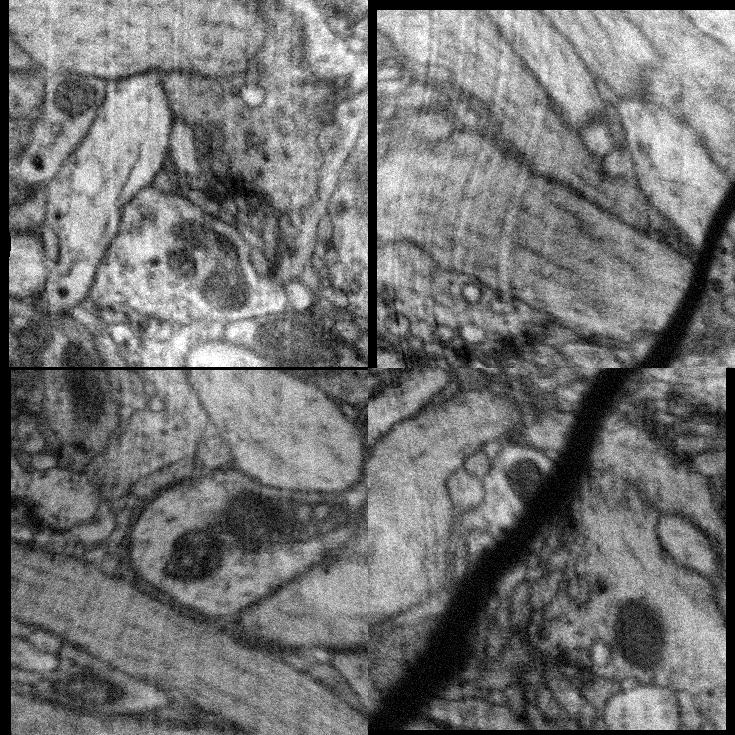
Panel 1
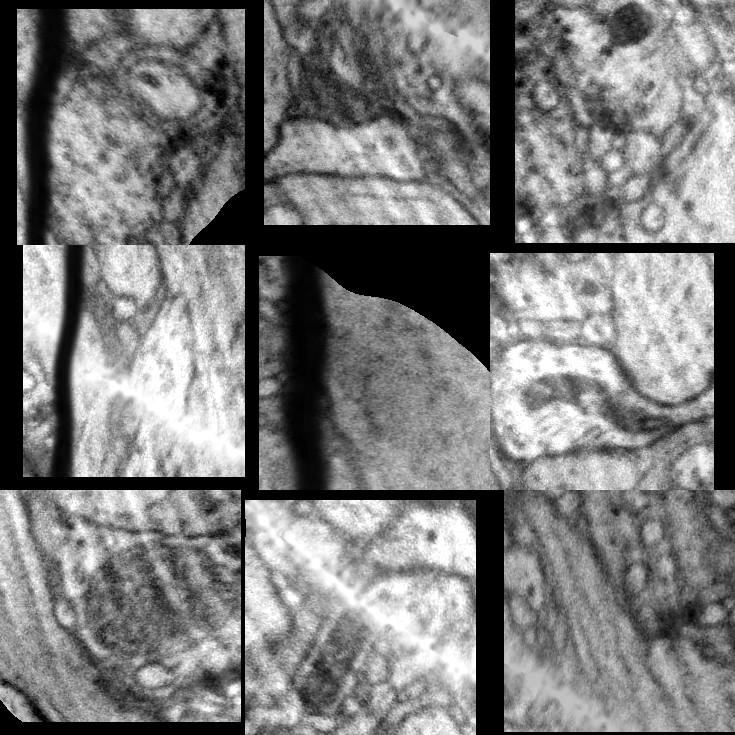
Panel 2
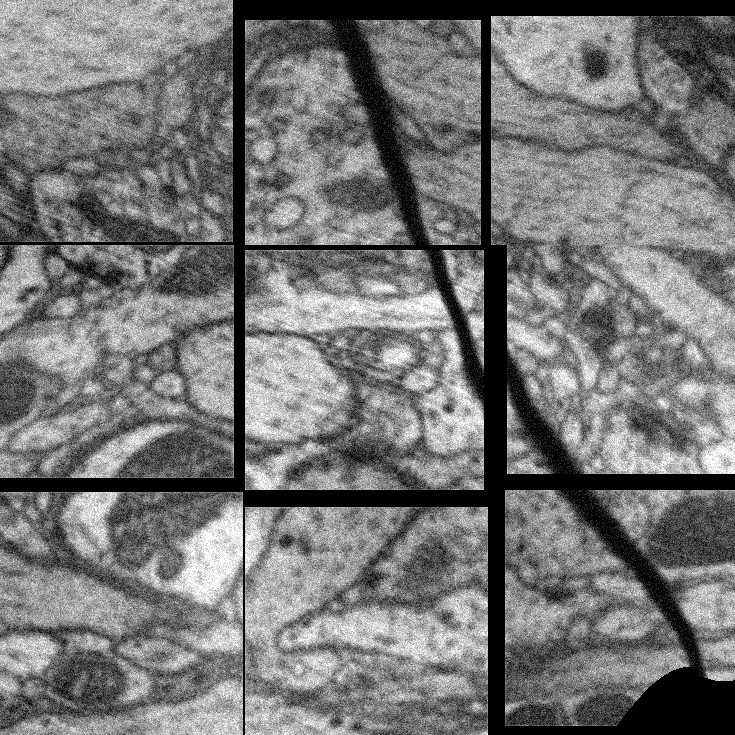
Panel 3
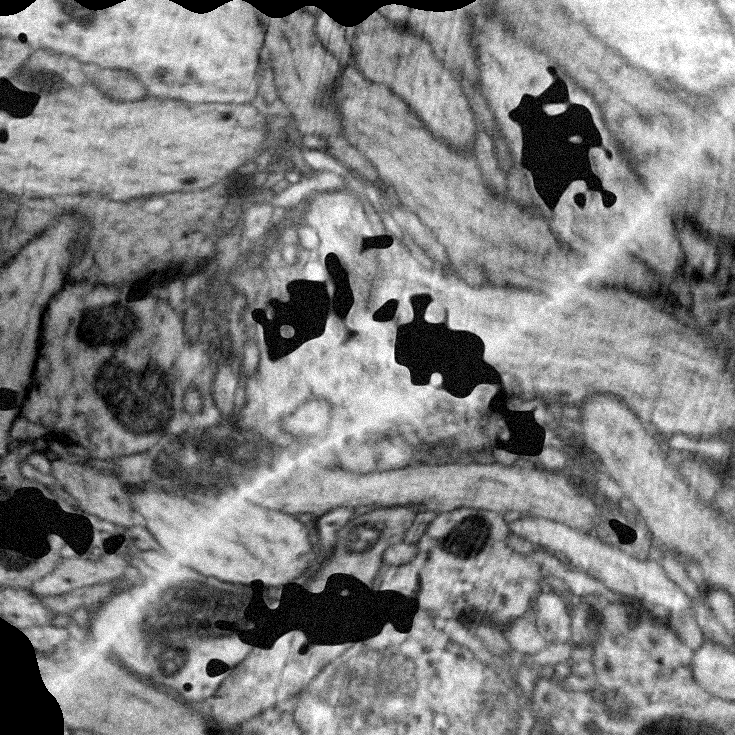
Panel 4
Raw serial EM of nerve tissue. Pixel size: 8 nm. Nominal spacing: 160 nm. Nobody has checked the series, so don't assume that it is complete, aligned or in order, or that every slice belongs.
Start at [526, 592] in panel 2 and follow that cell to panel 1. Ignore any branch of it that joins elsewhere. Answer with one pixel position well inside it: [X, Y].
[183, 143]

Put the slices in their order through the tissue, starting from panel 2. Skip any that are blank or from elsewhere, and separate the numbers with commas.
2, 1, 4, 3

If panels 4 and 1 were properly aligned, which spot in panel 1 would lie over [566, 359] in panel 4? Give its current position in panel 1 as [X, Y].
[626, 311]

